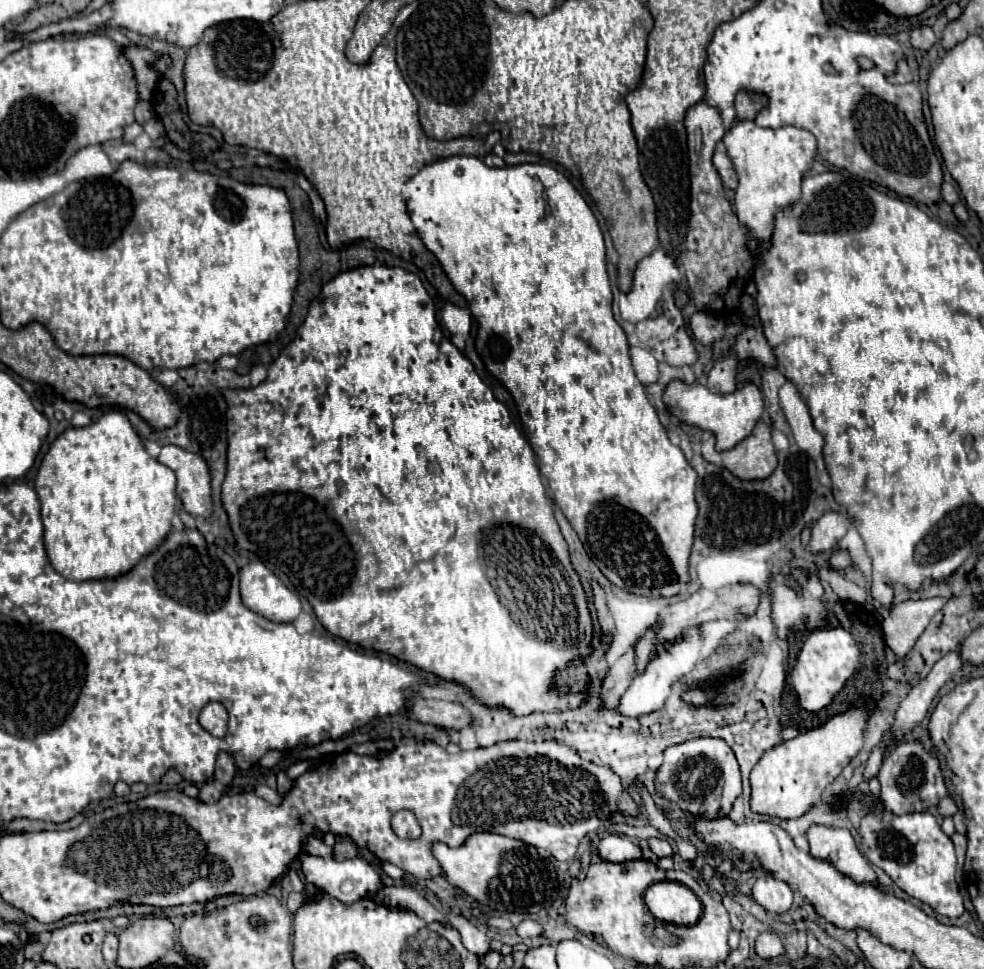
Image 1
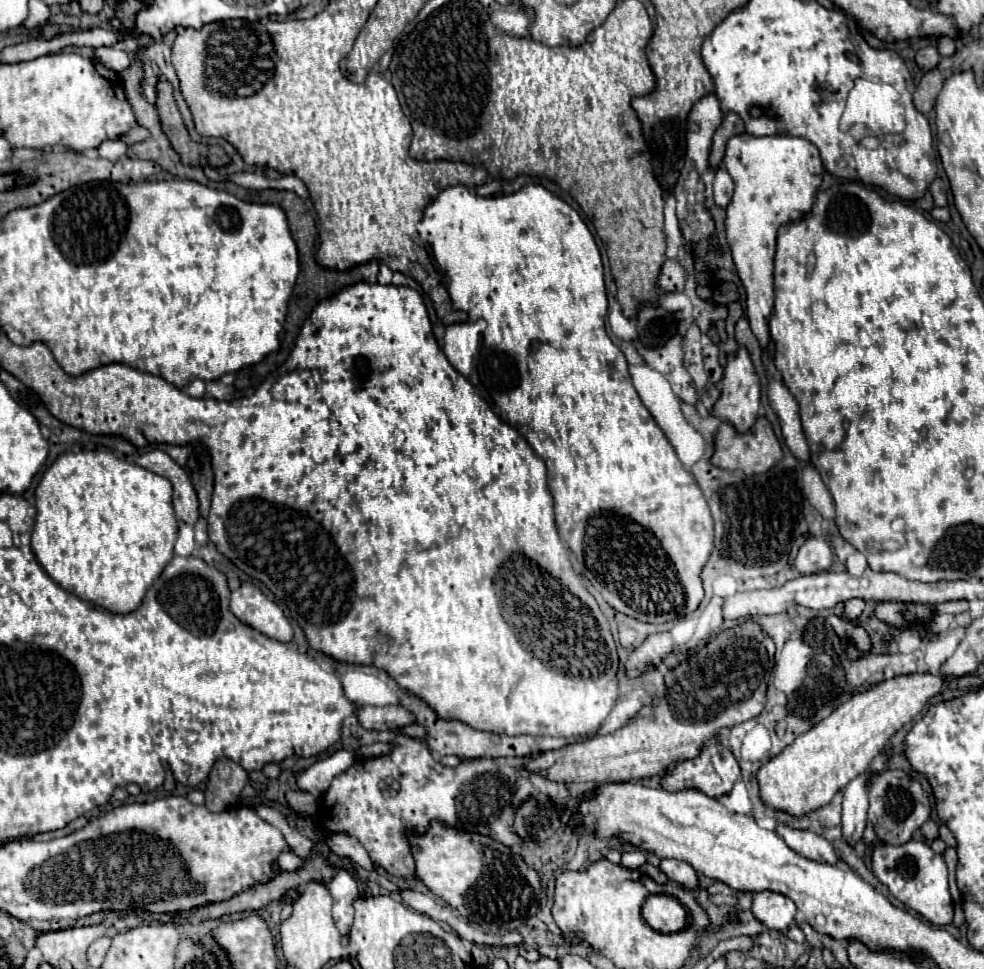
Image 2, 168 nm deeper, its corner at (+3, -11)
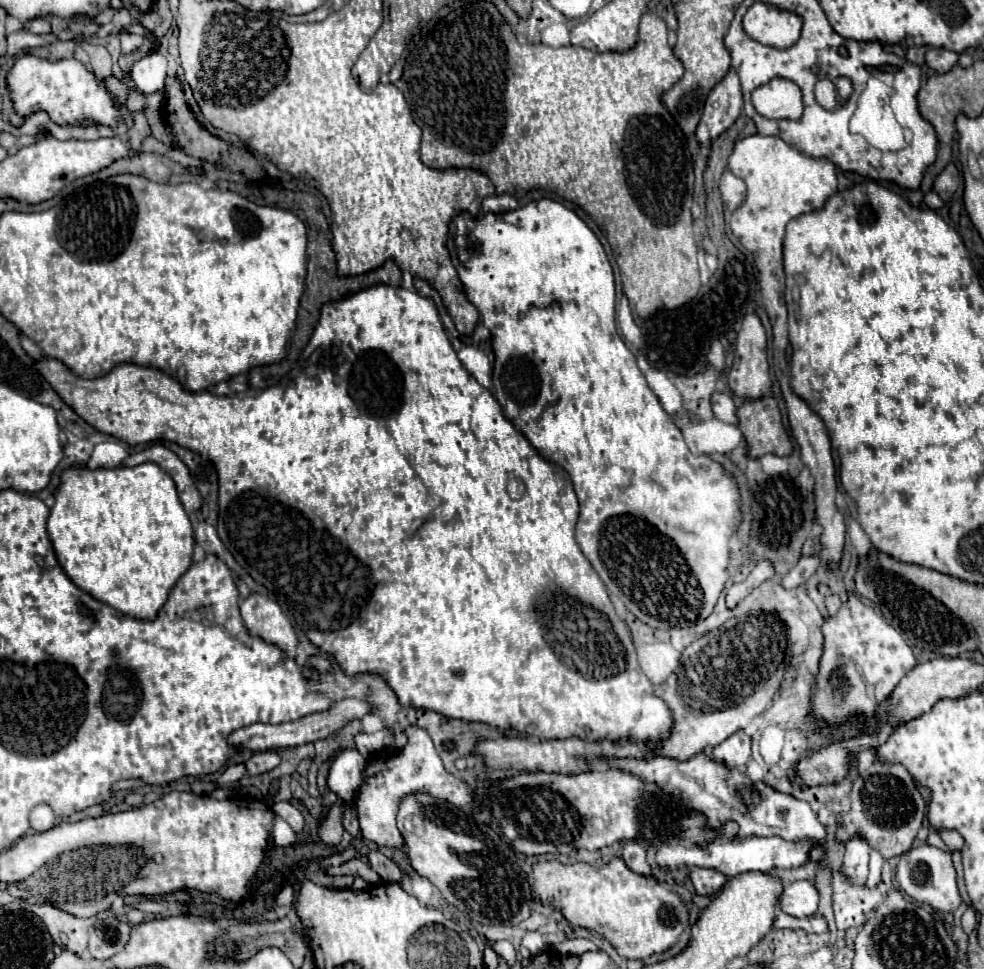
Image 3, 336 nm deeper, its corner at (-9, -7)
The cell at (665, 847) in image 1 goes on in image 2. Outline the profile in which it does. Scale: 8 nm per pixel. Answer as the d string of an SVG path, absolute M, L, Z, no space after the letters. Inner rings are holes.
M662 859L662 861L660 861L660 871L664 871L670 881L676 881L676 883L688 887L688 889L692 889L692 887L698 885L696 871L694 871L686 861Z

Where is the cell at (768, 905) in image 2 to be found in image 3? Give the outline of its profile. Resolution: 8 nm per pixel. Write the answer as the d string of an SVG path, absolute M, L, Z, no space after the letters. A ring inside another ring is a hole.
M796 881L784 887L780 909L792 917L810 917L818 909L818 889L810 881Z

